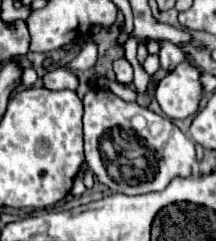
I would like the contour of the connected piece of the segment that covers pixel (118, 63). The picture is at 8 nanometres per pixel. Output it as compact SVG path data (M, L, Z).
M125 57L113 61L113 71L115 71L119 83L132 83L133 67L131 67L131 63L129 63Z

